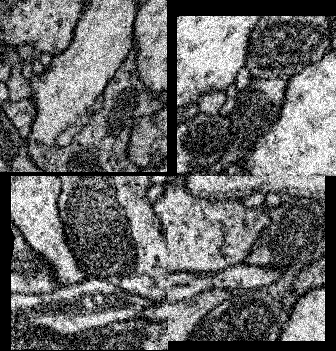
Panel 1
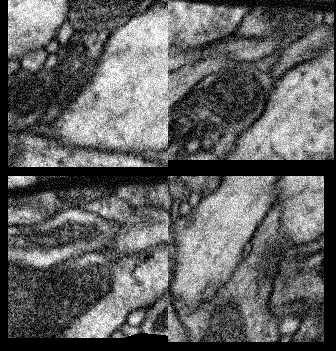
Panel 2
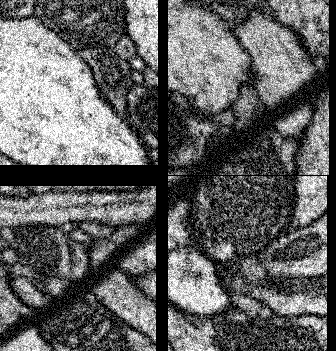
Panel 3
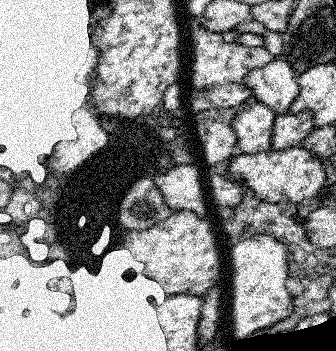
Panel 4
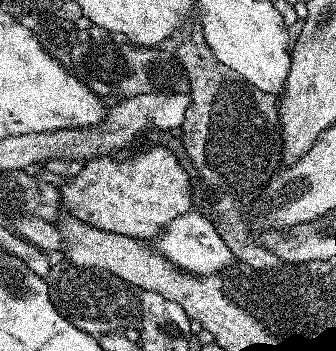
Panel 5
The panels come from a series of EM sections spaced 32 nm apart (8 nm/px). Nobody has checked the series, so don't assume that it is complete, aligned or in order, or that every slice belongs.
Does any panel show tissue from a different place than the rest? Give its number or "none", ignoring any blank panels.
4

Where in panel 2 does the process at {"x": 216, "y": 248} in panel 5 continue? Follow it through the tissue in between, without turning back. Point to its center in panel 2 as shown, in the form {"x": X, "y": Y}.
{"x": 162, "y": 228}

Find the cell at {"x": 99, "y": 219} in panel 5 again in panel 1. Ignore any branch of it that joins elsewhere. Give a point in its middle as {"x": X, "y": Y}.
{"x": 193, "y": 235}

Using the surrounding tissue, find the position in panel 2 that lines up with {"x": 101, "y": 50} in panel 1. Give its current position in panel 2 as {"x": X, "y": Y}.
{"x": 250, "y": 196}

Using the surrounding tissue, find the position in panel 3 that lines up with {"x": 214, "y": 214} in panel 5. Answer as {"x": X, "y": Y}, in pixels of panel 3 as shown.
{"x": 215, "y": 255}

